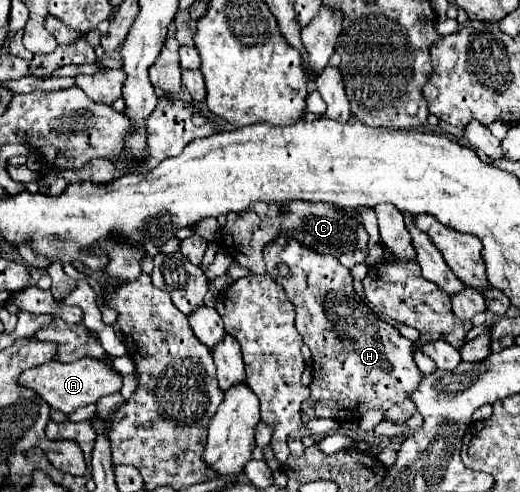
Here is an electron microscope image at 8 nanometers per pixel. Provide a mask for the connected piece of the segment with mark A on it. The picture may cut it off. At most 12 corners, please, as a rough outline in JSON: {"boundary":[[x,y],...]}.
{"boundary":[[100,359],[26,369],[20,383],[70,415],[122,389]]}

